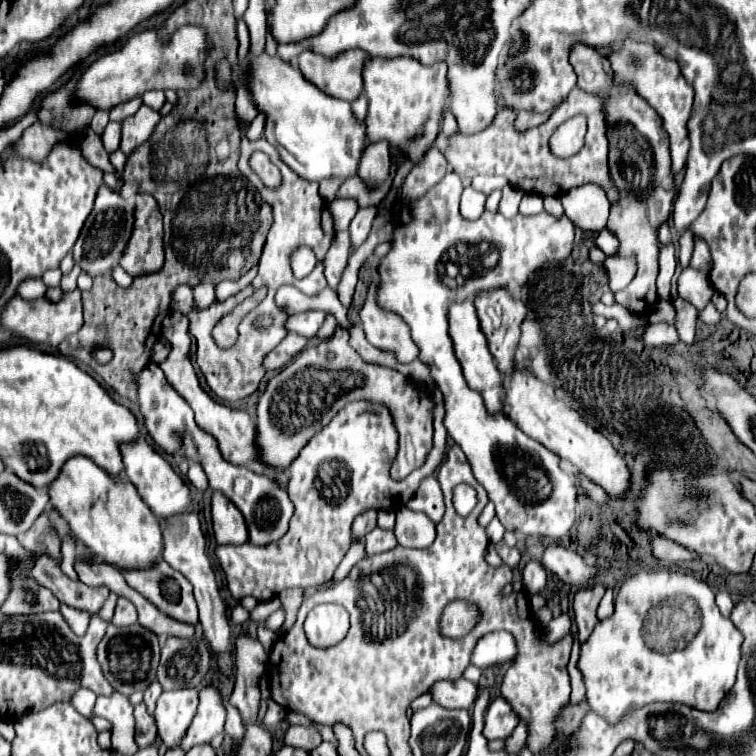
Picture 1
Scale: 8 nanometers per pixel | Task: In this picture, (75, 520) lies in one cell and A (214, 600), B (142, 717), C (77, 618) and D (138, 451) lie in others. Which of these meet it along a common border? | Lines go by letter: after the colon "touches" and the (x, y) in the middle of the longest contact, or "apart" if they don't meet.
A: touches (161, 537)
B: apart
C: apart
D: touches (141, 497)

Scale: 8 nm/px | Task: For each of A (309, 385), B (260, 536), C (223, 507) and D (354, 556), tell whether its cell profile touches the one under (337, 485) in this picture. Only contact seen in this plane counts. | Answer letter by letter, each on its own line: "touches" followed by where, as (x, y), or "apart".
A: touches (397, 442)
B: touches (288, 526)
C: touches (233, 544)
D: touches (342, 558)

